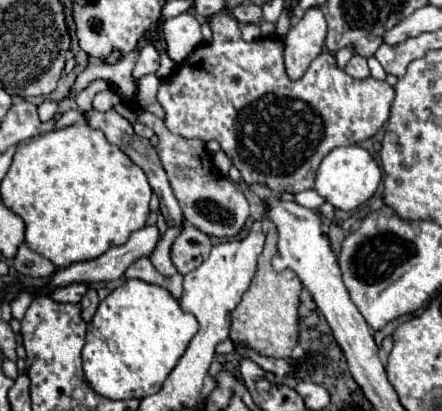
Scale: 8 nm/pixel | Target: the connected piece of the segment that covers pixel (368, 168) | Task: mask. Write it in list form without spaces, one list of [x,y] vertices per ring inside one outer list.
[[[353,144],[353,146],[335,148],[323,158],[317,170],[315,190],[335,208],[350,212],[357,209],[357,206],[361,206],[363,202],[367,202],[375,194],[379,180],[381,180],[379,164],[373,160],[373,156],[365,148]]]

